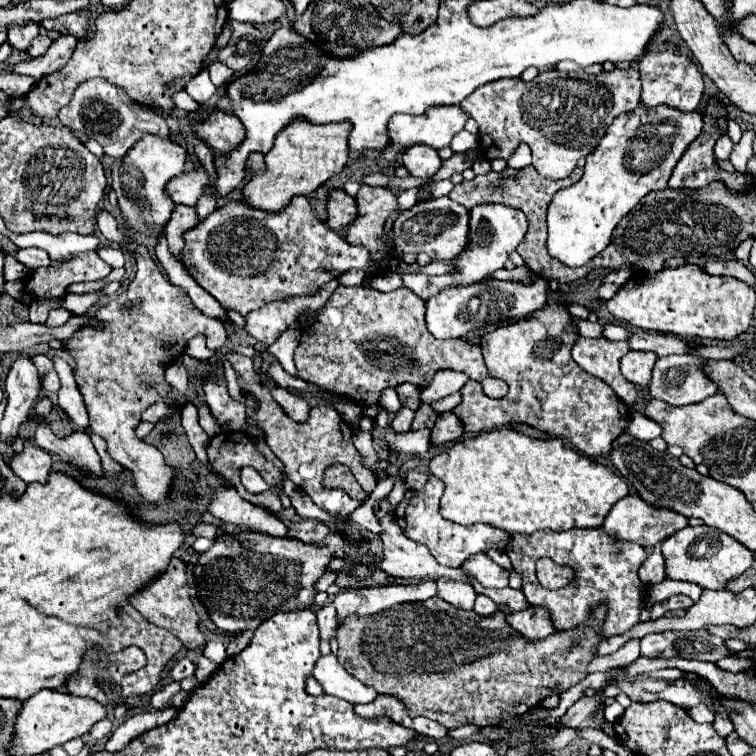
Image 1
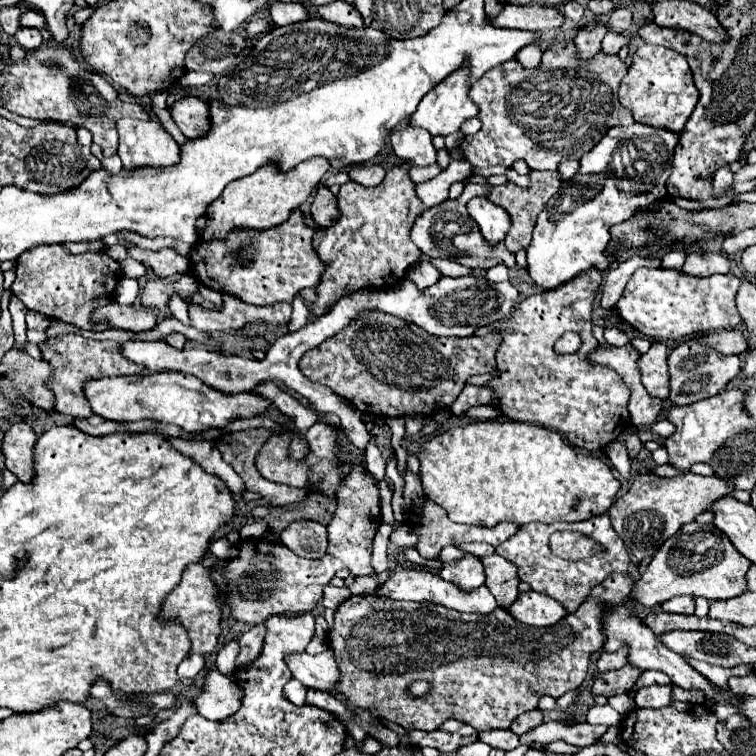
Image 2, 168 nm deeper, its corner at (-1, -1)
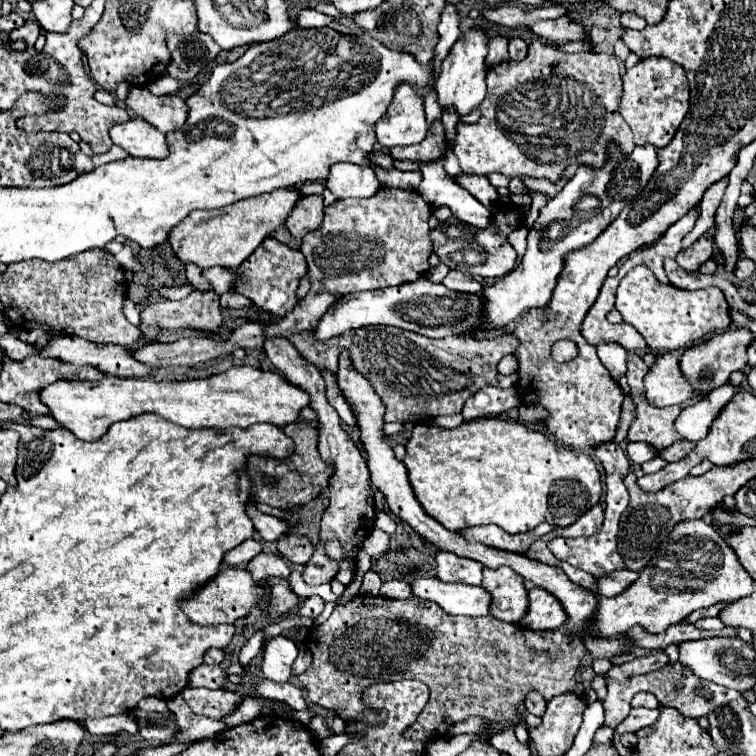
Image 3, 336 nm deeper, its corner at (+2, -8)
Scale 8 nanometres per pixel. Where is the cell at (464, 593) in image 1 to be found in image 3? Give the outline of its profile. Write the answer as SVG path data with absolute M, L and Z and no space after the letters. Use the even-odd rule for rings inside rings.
M440 551L436 555L438 563L438 579L446 583L466 583L466 585L480 585L482 583L482 565L474 559L464 559L454 553Z

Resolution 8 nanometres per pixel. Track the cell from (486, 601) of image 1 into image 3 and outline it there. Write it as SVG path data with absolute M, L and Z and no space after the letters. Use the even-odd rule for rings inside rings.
M416 577L412 581L412 593L418 599L438 603L450 615L482 617L488 615L490 593L484 587L472 587L464 583L444 583L438 577Z

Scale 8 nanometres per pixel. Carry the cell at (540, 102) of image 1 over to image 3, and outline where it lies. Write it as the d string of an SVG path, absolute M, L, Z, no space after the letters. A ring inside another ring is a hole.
M534 41L528 45L528 55L522 61L502 61L496 67L488 69L486 75L488 93L480 105L482 117L474 125L458 123L454 137L454 155L460 161L464 173L502 173L508 179L522 177L544 177L556 183L564 169L572 163L590 163L594 169L600 169L608 161L608 145L614 143L620 147L620 153L630 153L634 149L632 133L626 121L620 115L620 97L622 97L622 77L618 59L608 53L560 53L554 47ZM514 121L534 121L538 125L532 135L514 133Z

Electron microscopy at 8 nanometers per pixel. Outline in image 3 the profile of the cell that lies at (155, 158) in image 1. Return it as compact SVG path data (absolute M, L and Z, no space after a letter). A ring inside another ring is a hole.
M132 117L130 121L114 125L110 129L110 137L116 145L124 147L132 157L164 159L168 155L164 135L140 117Z

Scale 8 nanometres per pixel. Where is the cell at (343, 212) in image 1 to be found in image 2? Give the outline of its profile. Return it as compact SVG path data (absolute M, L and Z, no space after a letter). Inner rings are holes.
M319 186L317 194L315 194L315 200L311 204L313 220L321 228L329 228L329 226L333 226L333 222L337 222L339 214L341 212L337 210L337 196L327 186Z

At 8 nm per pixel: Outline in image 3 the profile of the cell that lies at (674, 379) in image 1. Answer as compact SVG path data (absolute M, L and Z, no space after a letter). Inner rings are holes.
M726 329L718 335L714 335L712 339L696 345L696 347L690 347L682 353L680 357L680 367L682 367L682 373L684 377L694 385L694 389L698 391L712 391L720 385L724 385L730 377L730 373L734 371L742 371L748 367L748 361L746 361L746 349L748 345L754 341L754 333L750 329Z

